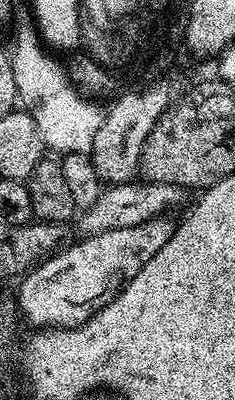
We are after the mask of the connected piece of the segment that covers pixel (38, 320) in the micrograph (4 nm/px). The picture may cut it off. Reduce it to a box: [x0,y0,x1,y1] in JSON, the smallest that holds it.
[16,215,176,331]

